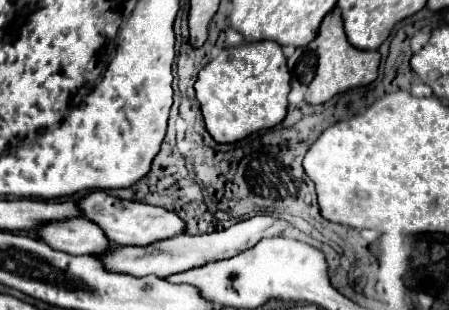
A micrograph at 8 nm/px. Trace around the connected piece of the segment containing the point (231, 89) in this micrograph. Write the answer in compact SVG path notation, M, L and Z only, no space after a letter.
M253 41L223 49L217 59L201 69L195 83L209 135L217 143L235 143L255 131L279 125L287 115L289 79L291 75L279 43Z

